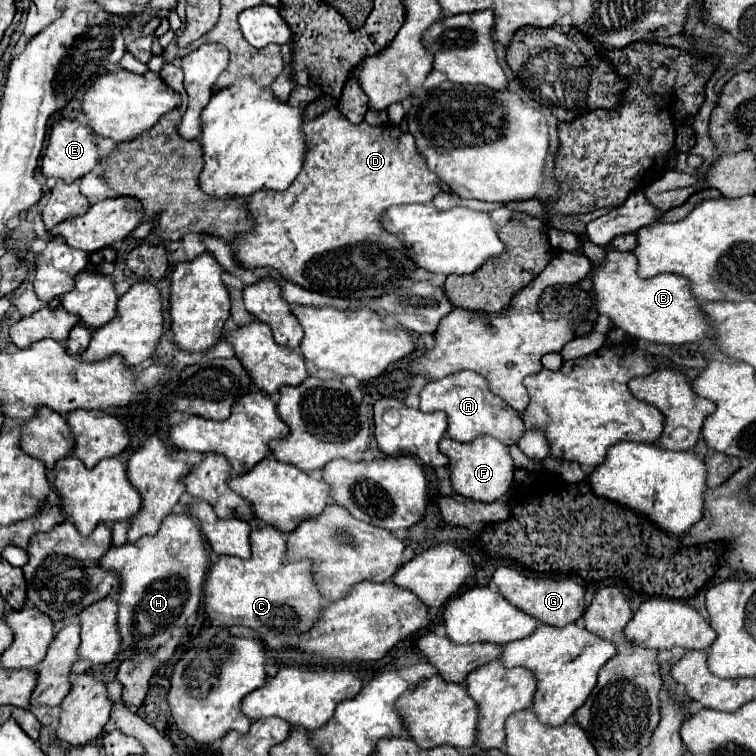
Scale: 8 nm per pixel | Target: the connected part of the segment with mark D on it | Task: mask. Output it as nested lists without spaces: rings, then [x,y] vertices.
[[[330,109],[304,123],[304,133],[308,139],[308,151],[304,167],[292,185],[284,191],[262,189],[250,197],[248,209],[256,219],[256,227],[250,235],[244,235],[234,243],[238,263],[250,269],[272,267],[286,281],[340,299],[358,301],[388,295],[388,291],[396,291],[396,287],[406,287],[410,283],[408,275],[418,267],[408,259],[404,243],[384,229],[380,217],[392,205],[430,203],[444,191],[438,175],[428,171],[412,135],[400,131],[398,125],[392,123],[382,127],[372,127],[366,121],[352,125],[338,109]]]

